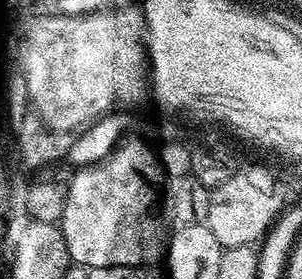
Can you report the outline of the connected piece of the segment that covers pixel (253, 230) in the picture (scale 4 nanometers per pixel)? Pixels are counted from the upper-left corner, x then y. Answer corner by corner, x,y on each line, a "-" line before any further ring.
248,165
245,169
243,166
237,168
236,173
226,179
226,183
211,190
207,225
225,249
256,245
273,228
281,212
279,209
280,185
276,182
275,175
260,165

